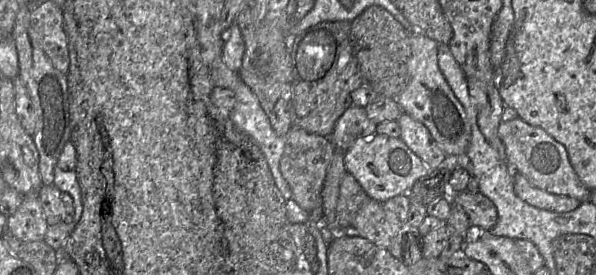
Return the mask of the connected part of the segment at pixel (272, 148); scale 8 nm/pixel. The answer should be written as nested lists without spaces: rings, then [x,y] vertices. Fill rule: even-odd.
[[[239,80],[234,89],[235,104],[229,113],[233,124],[247,134],[263,152],[274,182],[286,201],[291,199],[291,189],[280,171],[280,160],[286,136],[278,135],[251,89]]]

